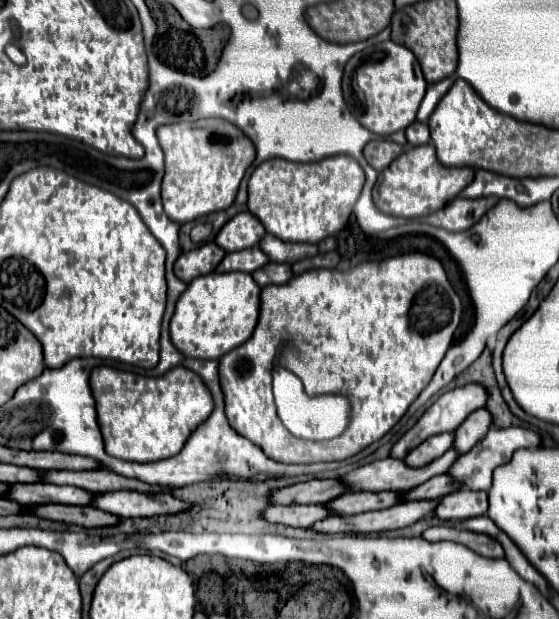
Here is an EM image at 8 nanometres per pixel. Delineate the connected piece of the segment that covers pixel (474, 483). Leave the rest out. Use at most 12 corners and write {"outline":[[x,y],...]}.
{"outline":[[491,427],[447,475],[473,491],[491,487],[493,469],[539,435]]}

